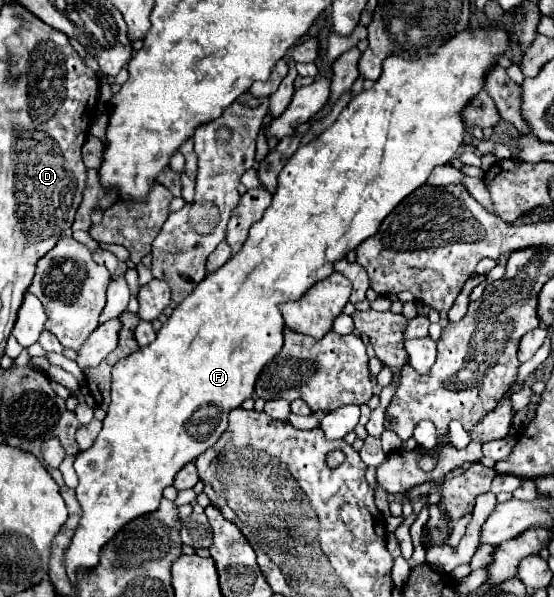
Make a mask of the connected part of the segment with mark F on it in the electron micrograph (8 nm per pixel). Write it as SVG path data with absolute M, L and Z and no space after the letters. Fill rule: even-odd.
M482 23L482 29L476 31L474 35L470 35L468 31L464 33L458 33L454 39L450 39L446 45L442 45L434 55L426 57L426 59L418 59L414 63L410 61L404 61L402 57L388 57L384 61L384 69L382 69L382 75L380 79L372 85L372 89L368 91L362 91L358 97L354 97L348 107L338 115L338 119L334 121L332 127L328 127L320 137L312 139L308 145L300 147L290 159L288 163L284 165L280 177L278 177L278 189L274 193L274 199L272 199L272 205L264 211L264 217L252 225L250 229L250 235L244 243L244 247L234 255L230 257L230 261L226 261L218 271L214 273L208 273L204 277L204 281L198 283L198 287L194 289L194 293L190 297L186 297L176 309L174 313L170 315L170 319L162 325L162 329L158 331L156 335L156 341L150 343L148 347L144 349L138 349L136 353L128 355L126 359L122 359L120 363L114 365L112 369L112 403L110 403L110 409L108 409L108 415L106 419L102 421L104 427L102 431L98 433L98 439L96 443L88 449L88 451L80 451L76 461L74 461L74 469L78 473L78 487L76 487L76 497L82 505L82 519L80 519L80 525L76 529L76 535L72 539L72 545L66 549L66 555L64 555L64 565L68 569L68 577L72 577L76 573L76 569L84 567L84 569L90 569L90 567L96 567L98 565L98 559L100 559L100 549L114 537L114 533L118 529L122 529L130 519L138 517L138 515L144 515L144 513L150 513L150 511L156 511L158 505L160 505L160 499L162 499L162 491L174 483L174 475L188 463L188 461L194 461L198 455L202 455L208 447L212 447L220 435L226 431L228 427L228 413L236 407L242 407L242 403L252 397L254 393L254 385L256 385L256 379L258 379L258 373L262 371L262 367L276 357L276 353L280 353L282 349L282 327L284 327L284 319L278 311L278 305L286 303L286 301L298 301L304 297L304 293L314 287L318 281L330 277L334 273L334 263L344 259L348 251L354 251L364 239L370 239L380 223L384 221L384 217L406 197L410 195L414 189L418 189L420 185L426 183L430 171L436 167L436 165L446 165L452 161L452 157L456 155L456 149L458 145L462 143L464 139L464 123L460 119L460 111L462 107L482 89L482 81L484 81L484 75L486 71L496 63L496 57L502 55L508 47L508 35L504 31L502 25L490 25L490 23ZM90 463L96 463L96 467L92 469Z

